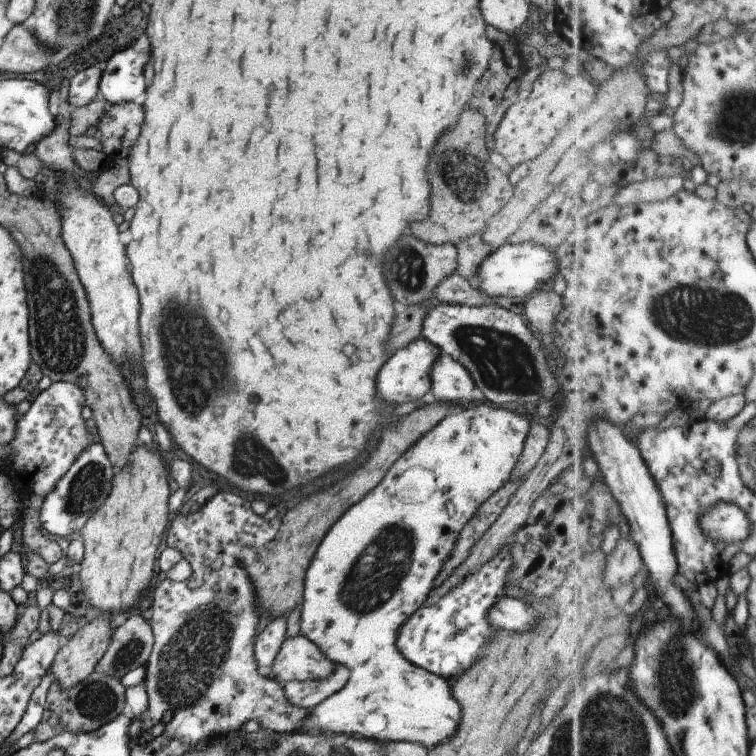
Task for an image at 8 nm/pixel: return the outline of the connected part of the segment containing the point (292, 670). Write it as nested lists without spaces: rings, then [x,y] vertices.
[[[300,632],[285,639],[271,668],[273,676],[285,684],[326,678],[335,669],[335,663]]]

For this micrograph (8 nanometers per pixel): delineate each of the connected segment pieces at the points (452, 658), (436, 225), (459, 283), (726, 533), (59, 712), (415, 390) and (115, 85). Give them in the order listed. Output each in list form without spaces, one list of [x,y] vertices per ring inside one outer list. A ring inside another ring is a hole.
[[[510,544],[474,574],[465,577],[438,603],[429,607],[422,606],[408,618],[395,642],[400,654],[408,662],[445,679],[462,674],[475,663],[498,630],[488,624],[486,613],[496,600],[504,597],[504,588],[510,586],[505,576],[511,567],[509,546]]]
[[[466,109],[459,116],[458,124],[444,132],[430,152],[428,162],[428,182],[432,184],[432,198],[430,198],[430,216],[424,222],[412,222],[410,230],[414,236],[430,244],[450,243],[452,238],[456,241],[472,236],[478,231],[482,232],[492,216],[494,216],[511,198],[514,186],[508,176],[490,161],[491,148],[486,140],[487,124],[480,111]]]
[[[446,278],[440,286],[433,290],[433,299],[439,302],[456,303],[479,307],[492,300],[473,287],[466,278]]]
[[[722,501],[703,516],[703,529],[713,539],[737,543],[749,539],[753,524],[740,505]]]
[[[96,671],[68,690],[54,681],[49,688],[42,720],[34,730],[36,733],[34,741],[46,741],[64,731],[87,733],[108,724],[123,714],[125,692],[126,686],[121,680]]]
[[[424,338],[412,341],[407,347],[398,349],[392,358],[386,360],[386,364],[380,368],[376,376],[376,392],[386,404],[402,404],[408,401],[416,401],[427,398],[431,386],[431,368],[436,357],[442,354],[441,350]]]
[[[128,45],[118,49],[108,57],[106,69],[103,71],[99,89],[109,104],[118,104],[136,100],[146,84],[144,84],[144,68],[150,60],[150,52],[138,52]]]

